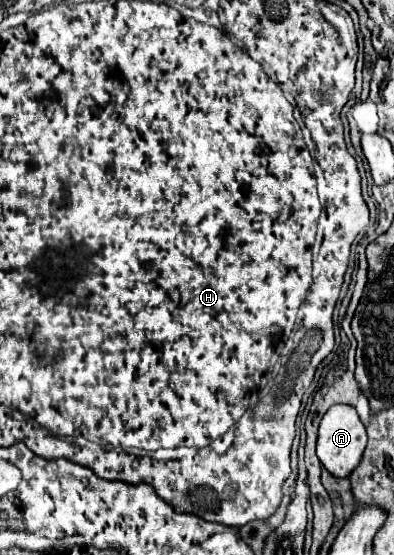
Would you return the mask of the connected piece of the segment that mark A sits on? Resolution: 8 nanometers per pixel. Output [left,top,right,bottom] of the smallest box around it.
[317,405,367,477]

